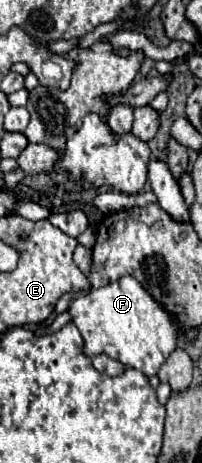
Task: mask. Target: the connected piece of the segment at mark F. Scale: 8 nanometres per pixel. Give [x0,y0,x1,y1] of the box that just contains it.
[68,275,180,377]

